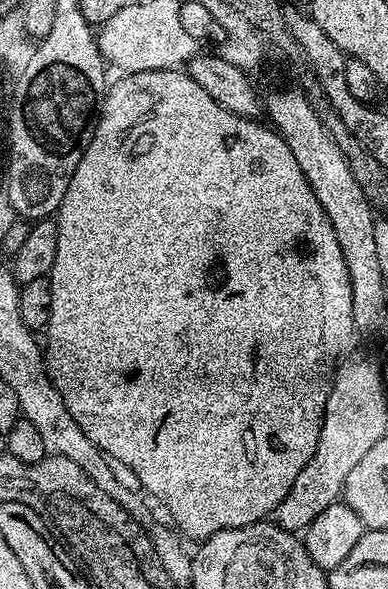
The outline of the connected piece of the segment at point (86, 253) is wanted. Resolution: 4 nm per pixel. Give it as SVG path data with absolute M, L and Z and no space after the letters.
M180 69L135 72L118 78L118 82L114 86L112 83L105 91L105 100L101 104L101 113L97 120L97 127L93 130L91 144L87 144L55 215L59 245L55 248L55 264L47 276L51 284L51 316L43 334L45 366L49 369L53 386L59 392L59 396L63 396L63 404L67 404L67 412L71 412L75 424L79 424L79 428L87 432L87 436L96 444L97 449L109 458L119 460L119 464L127 464L127 468L135 472L140 489L146 495L154 494L169 509L169 514L173 517L172 525L186 539L204 540L220 530L250 526L268 519L291 491L291 486L295 483L299 472L302 472L304 466L311 460L316 445L319 444L334 369L342 357L341 349L344 348L349 333L354 333L355 330L351 312L351 280L347 276L347 264L343 264L343 252L339 248L339 240L335 240L335 228L331 228L331 220L327 220L327 212L323 212L323 204L315 200L315 192L311 192L311 184L307 184L307 176L303 176L303 168L299 168L295 156L291 156L291 148L287 148L287 144L276 130L268 125L260 126L262 124L260 121L229 112L227 108L223 108L223 104L211 100L211 96L207 96L207 92L203 92L203 88L199 88L199 84L191 80L189 73L182 72Z

